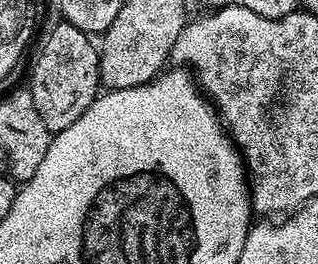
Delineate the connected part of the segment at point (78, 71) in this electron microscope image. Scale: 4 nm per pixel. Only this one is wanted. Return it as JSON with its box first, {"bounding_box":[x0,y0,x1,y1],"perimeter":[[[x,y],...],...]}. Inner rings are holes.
{"bounding_box":[28,21,100,132],"perimeter":[[[59,21],[59,26],[54,26],[42,38],[38,47],[35,45],[34,59],[30,62],[30,82],[28,89],[32,92],[32,100],[36,100],[36,112],[40,112],[40,120],[51,130],[57,132],[68,128],[84,116],[84,112],[94,103],[100,93],[100,79],[98,77],[98,52],[99,47],[92,43],[91,35],[85,34],[80,28],[76,28],[70,22]]]}

